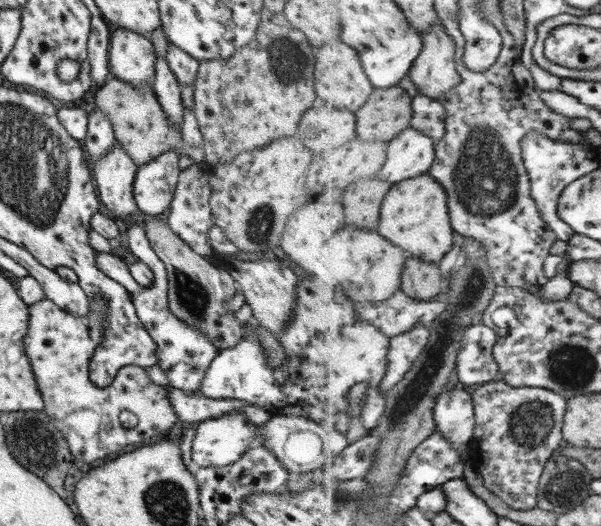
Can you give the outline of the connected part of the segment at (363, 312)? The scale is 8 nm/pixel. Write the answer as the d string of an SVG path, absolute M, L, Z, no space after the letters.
M403 289L387 301L351 301L356 305L361 318L369 320L390 338L407 333L420 324L429 326L447 310L447 301L441 298L434 299L431 304L419 302L409 297Z

